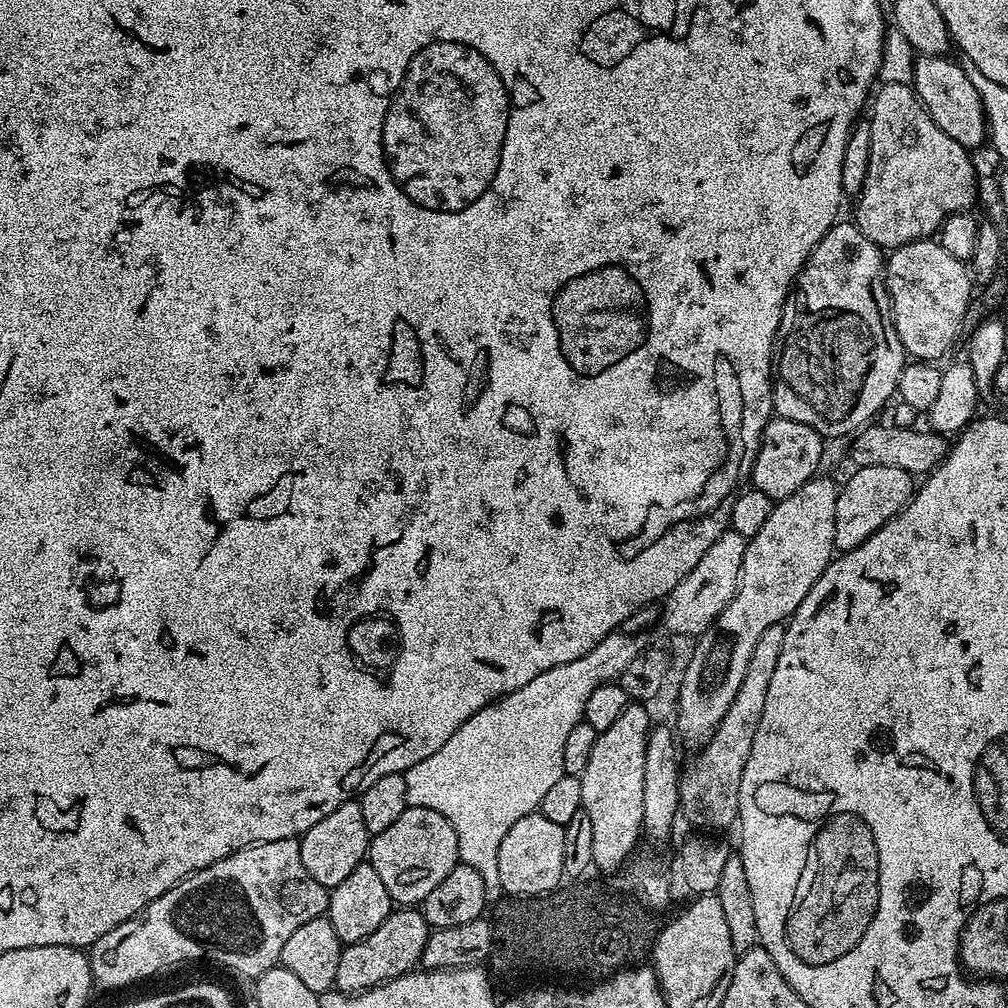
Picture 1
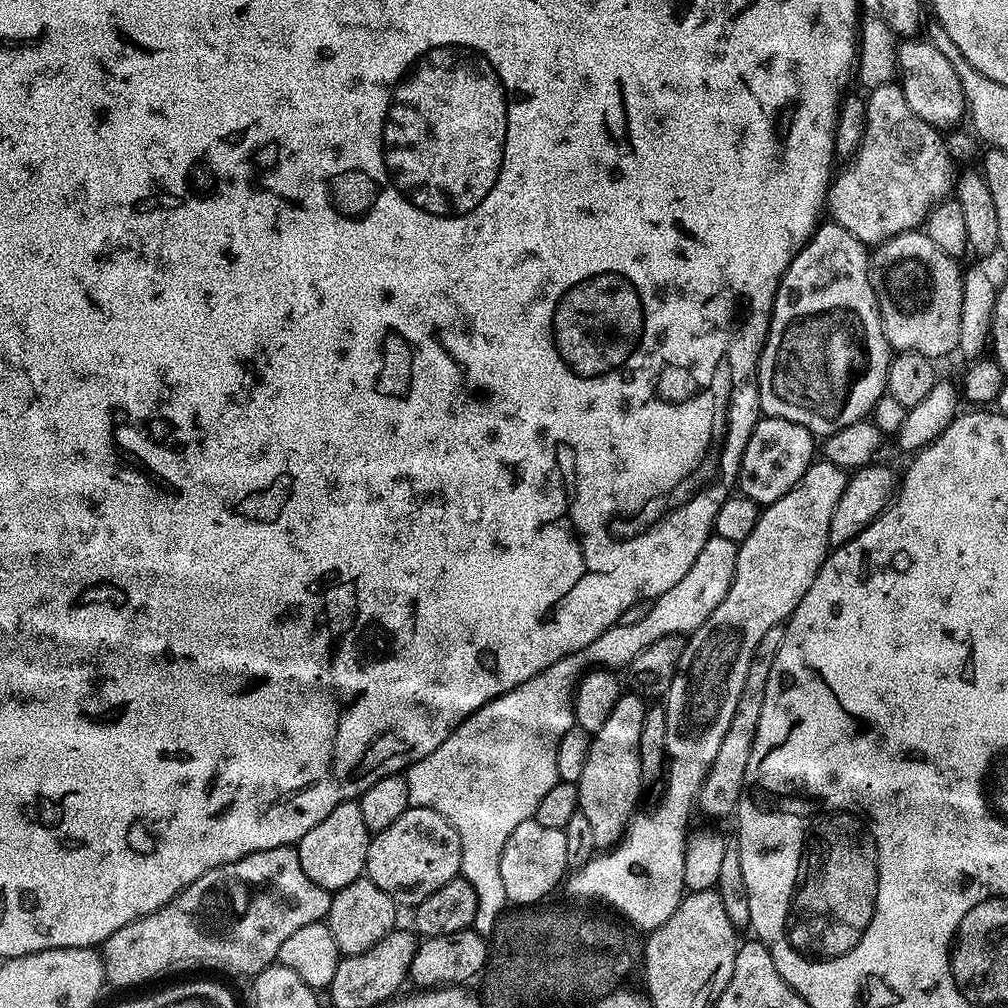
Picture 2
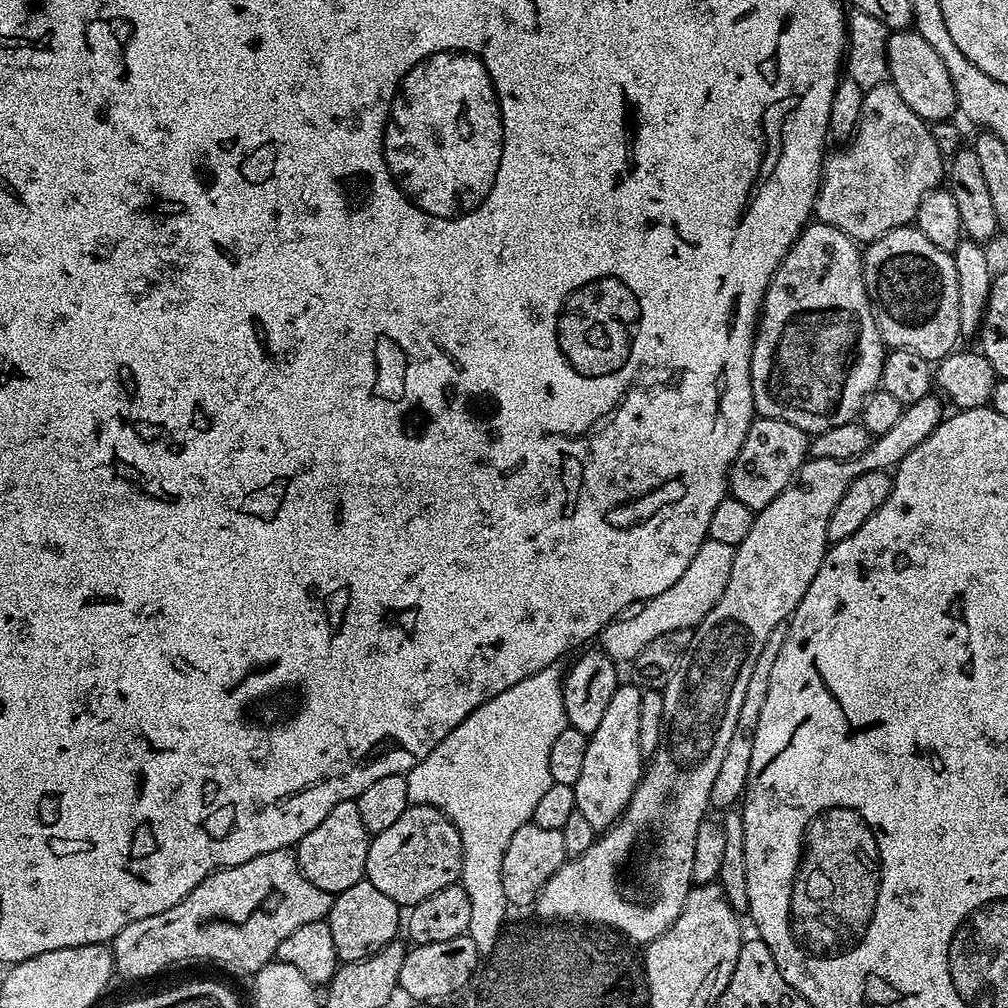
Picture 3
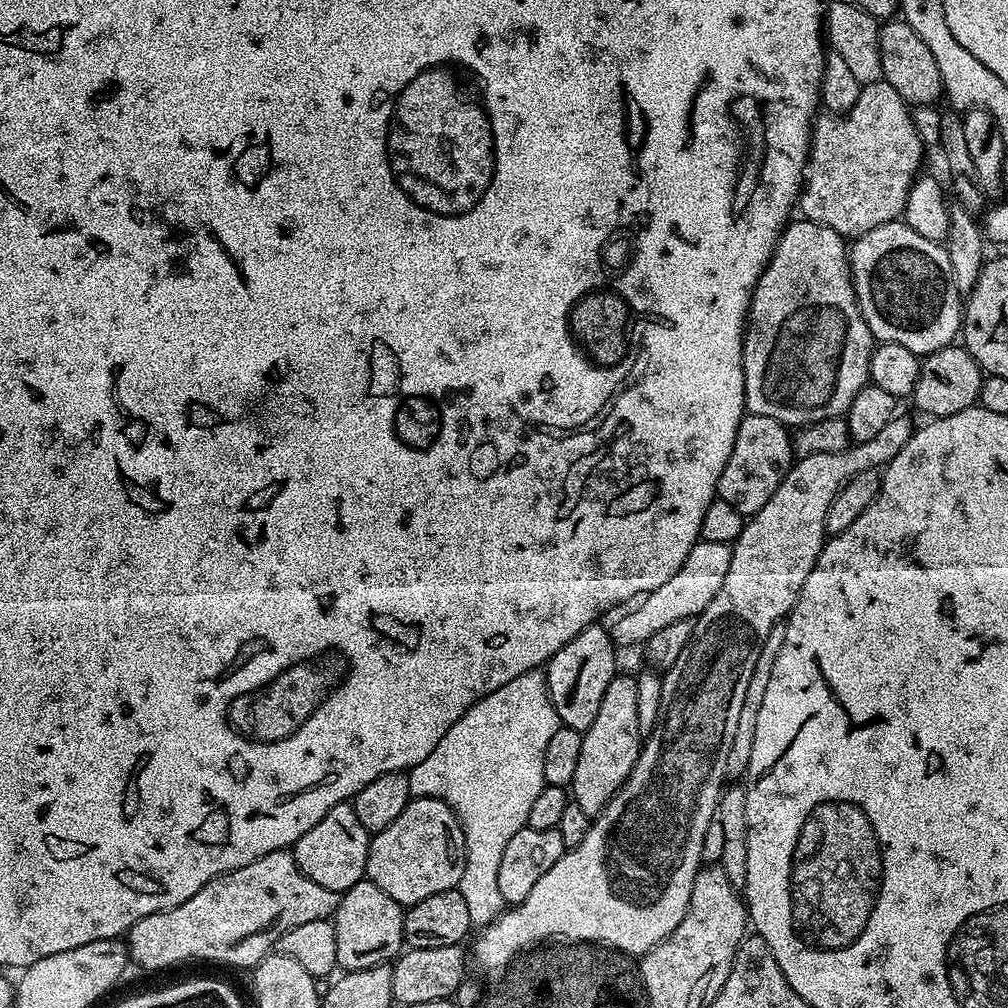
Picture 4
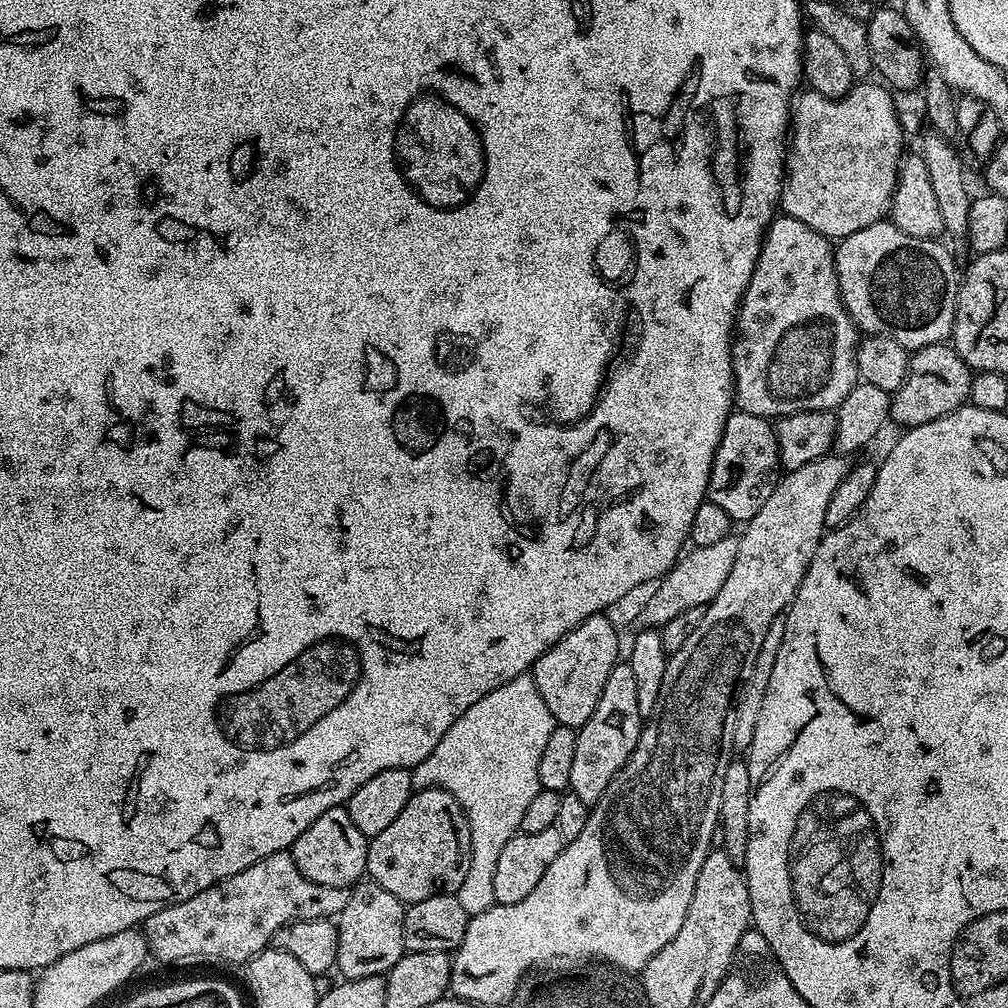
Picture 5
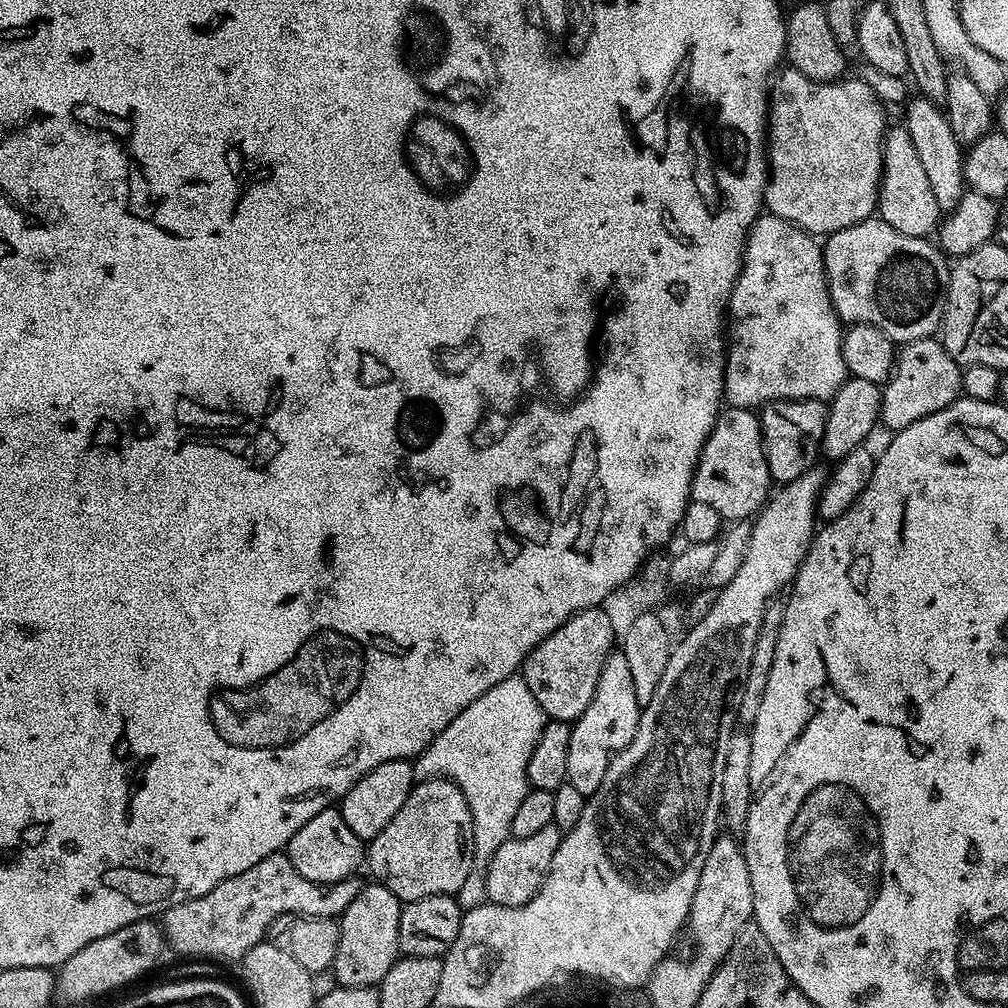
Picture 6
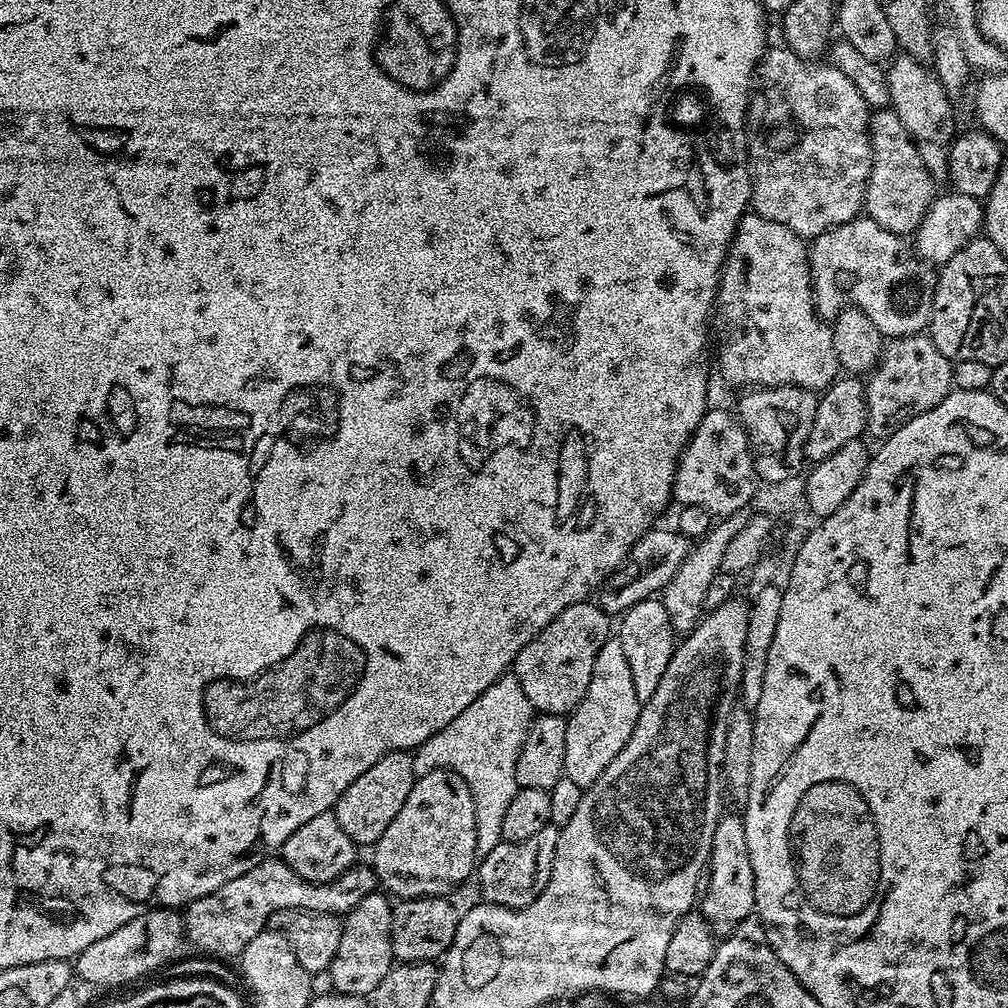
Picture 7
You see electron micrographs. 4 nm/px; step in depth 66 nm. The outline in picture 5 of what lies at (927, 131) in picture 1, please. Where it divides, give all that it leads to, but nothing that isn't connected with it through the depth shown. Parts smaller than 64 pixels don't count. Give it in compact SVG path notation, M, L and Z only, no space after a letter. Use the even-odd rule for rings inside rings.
M868 82L853 84L852 89L837 100L804 90L792 101L784 189L780 192L779 207L783 215L806 222L810 230L818 230L818 234L829 238L849 236L889 215L896 177L900 174L900 161L906 152L906 135L895 113L893 93L883 83L864 83Z

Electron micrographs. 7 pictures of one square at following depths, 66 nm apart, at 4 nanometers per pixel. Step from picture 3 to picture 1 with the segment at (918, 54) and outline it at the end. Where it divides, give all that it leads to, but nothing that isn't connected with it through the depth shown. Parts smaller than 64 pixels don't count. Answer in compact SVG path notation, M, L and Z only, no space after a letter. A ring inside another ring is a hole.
M917 55L911 86L924 109L930 114L930 118L934 118L938 130L946 130L946 134L950 134L954 142L958 142L963 148L973 150L985 143L988 119L984 117L984 107L978 90L974 90L974 86L970 86L970 78L966 78L966 70L962 70L962 66L955 59L948 59L947 55Z

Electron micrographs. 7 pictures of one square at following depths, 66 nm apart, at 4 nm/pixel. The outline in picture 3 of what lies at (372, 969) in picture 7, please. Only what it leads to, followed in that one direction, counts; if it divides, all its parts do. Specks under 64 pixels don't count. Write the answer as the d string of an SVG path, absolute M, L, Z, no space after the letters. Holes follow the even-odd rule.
M365 878L350 886L350 890L335 893L326 919L334 937L337 961L365 960L397 939L396 931L402 928L402 908Z

